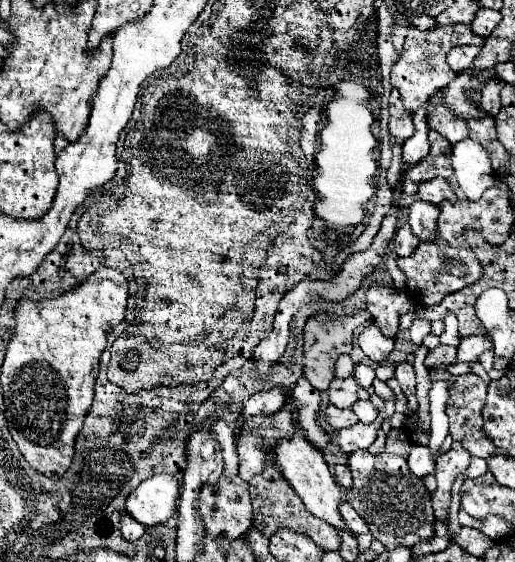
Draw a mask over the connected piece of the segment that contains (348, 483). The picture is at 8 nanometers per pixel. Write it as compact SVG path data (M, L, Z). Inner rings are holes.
M336 465L334 467L334 477L338 485L342 485L344 489L352 487L352 475L350 475L350 469L346 465Z

